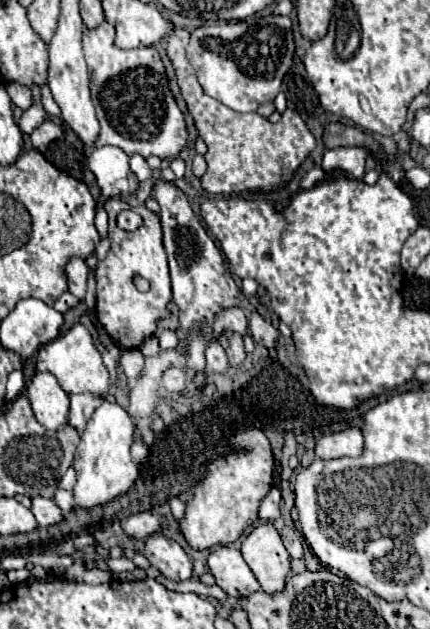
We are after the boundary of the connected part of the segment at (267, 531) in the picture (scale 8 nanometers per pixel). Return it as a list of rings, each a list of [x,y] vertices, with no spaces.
[[[260,523],[242,541],[242,557],[264,593],[280,593],[290,573],[290,555],[272,523]]]

